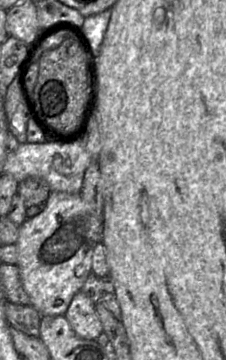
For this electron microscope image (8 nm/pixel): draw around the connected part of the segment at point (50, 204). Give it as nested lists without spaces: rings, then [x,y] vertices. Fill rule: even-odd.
[[[51,192],[43,212],[23,222],[16,242],[16,265],[30,306],[41,317],[66,313],[73,297],[81,292],[92,273],[93,252],[102,239],[103,213],[101,217],[80,193]]]

